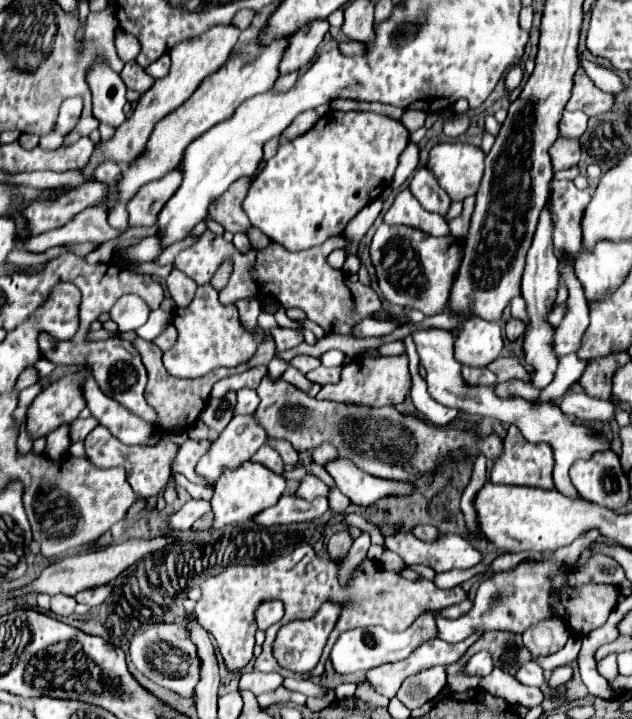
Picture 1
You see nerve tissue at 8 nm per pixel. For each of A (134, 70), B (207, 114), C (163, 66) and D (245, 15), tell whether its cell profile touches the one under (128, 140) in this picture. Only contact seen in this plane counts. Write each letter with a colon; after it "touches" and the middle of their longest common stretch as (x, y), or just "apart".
A: touches (150, 87)
B: touches (174, 110)
C: touches (169, 68)
D: touches (235, 26)

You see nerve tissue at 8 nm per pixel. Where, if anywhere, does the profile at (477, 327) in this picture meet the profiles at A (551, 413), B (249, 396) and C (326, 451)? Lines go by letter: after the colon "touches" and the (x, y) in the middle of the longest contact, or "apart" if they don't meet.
A: touches (454, 355)
B: apart
C: apart

